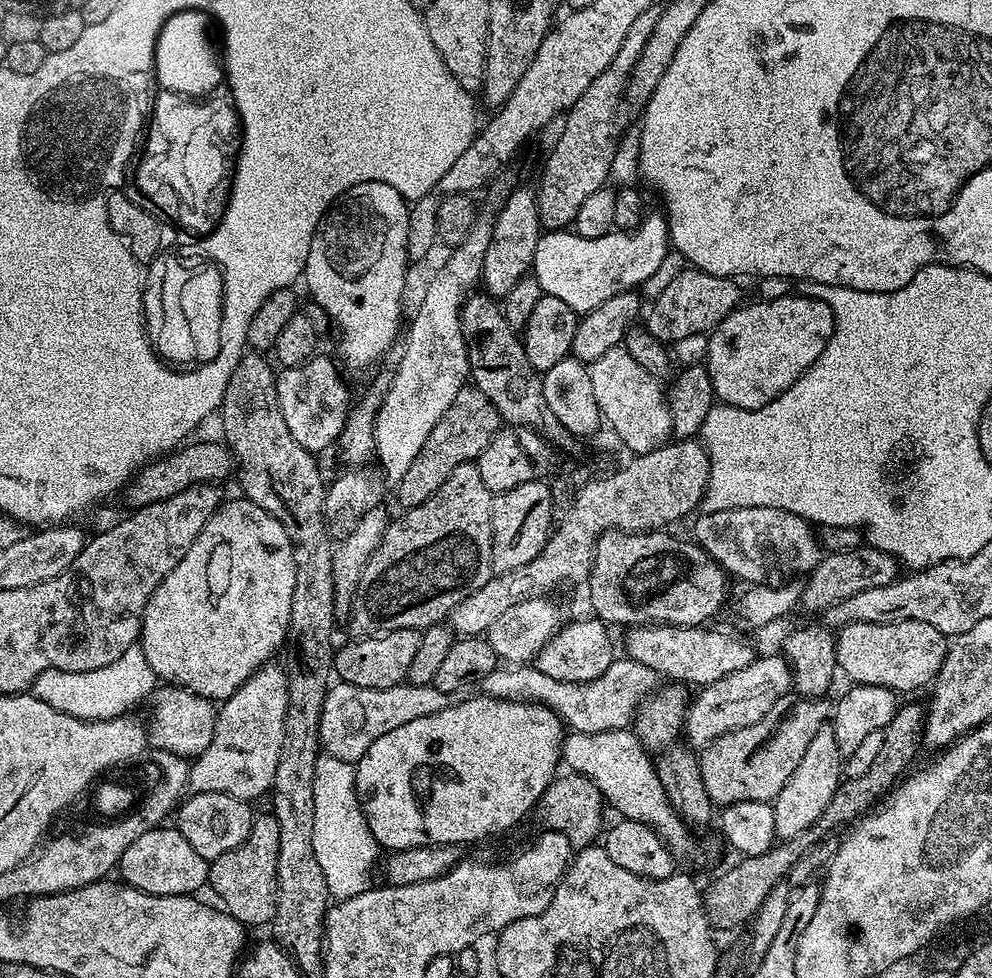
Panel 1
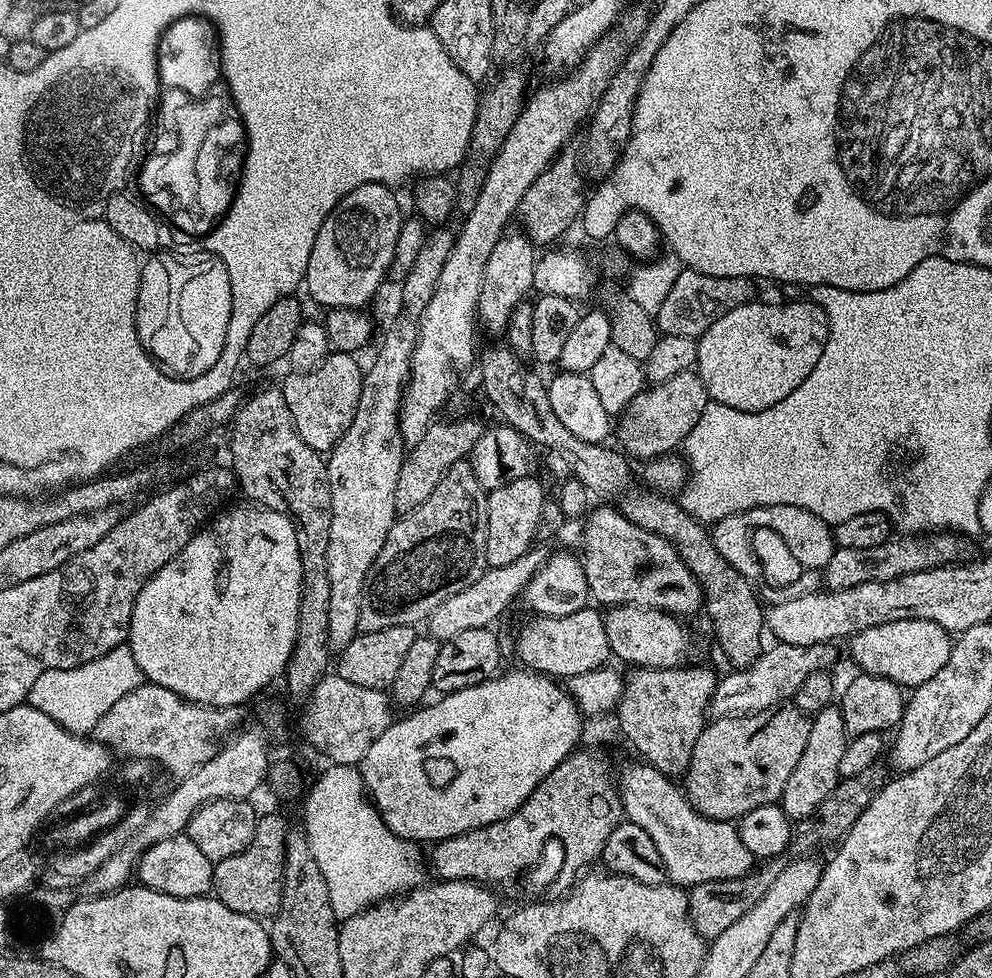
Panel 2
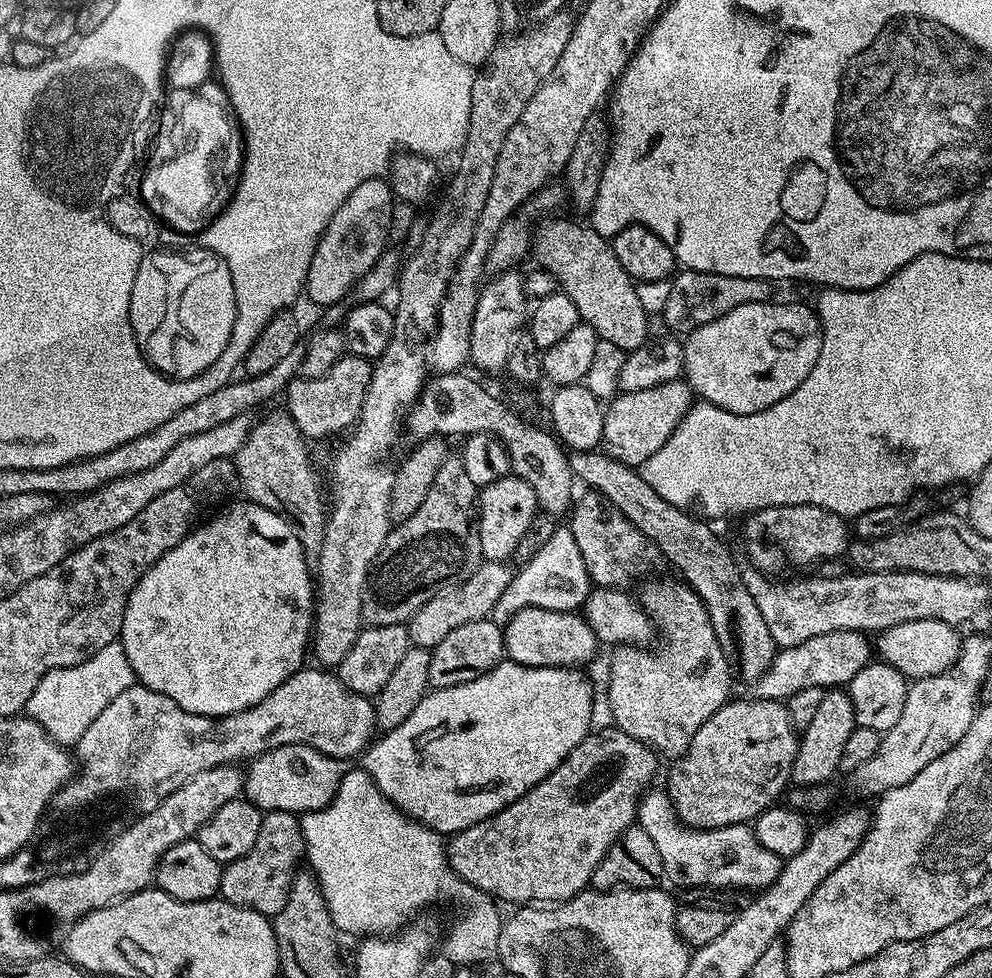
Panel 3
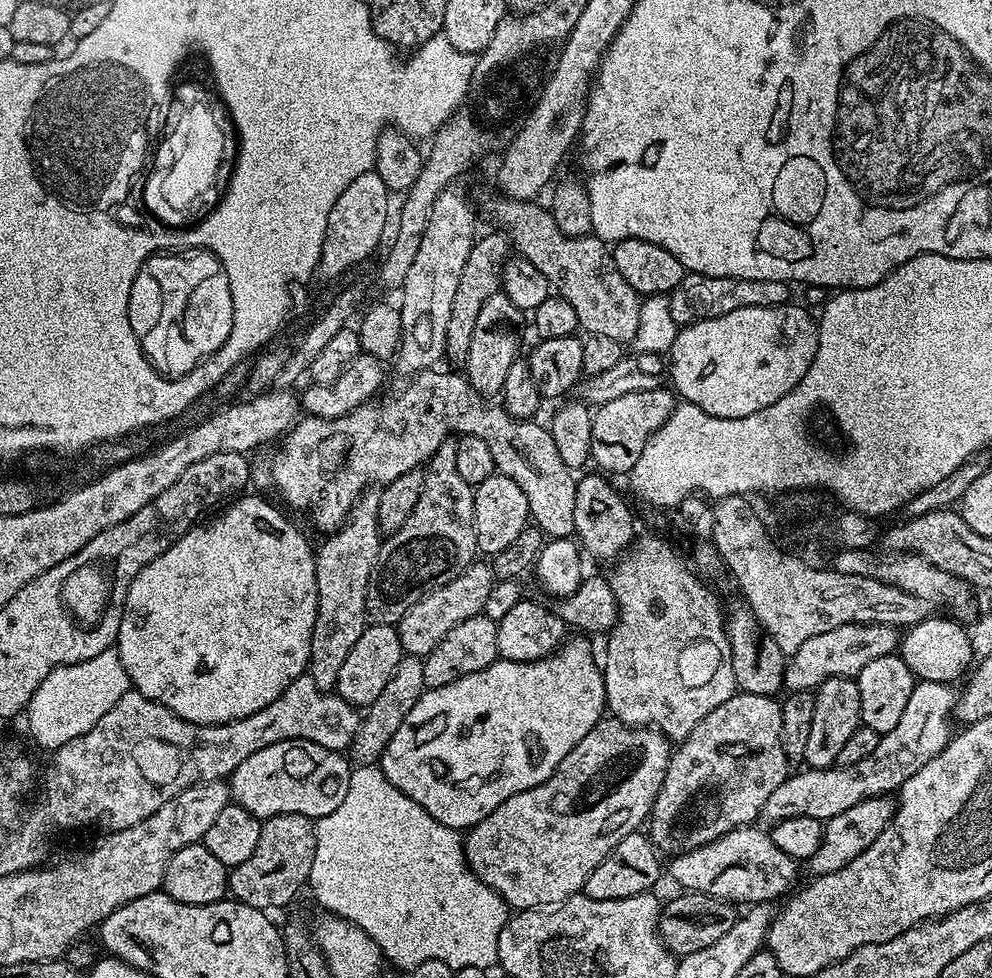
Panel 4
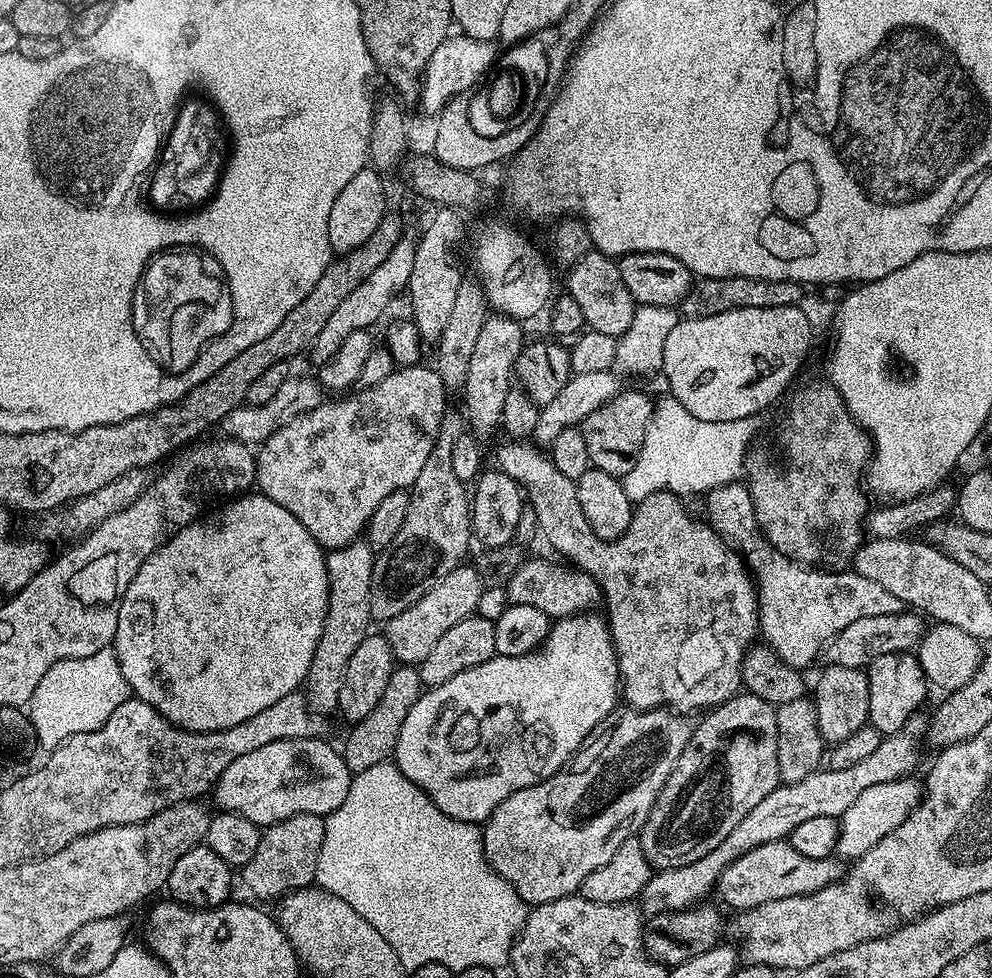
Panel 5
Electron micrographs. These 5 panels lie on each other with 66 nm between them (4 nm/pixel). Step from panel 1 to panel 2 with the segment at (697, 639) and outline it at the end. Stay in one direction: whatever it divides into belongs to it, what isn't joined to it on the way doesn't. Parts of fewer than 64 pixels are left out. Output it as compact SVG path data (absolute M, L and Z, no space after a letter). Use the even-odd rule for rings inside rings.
M618 604L609 607L603 613L604 625L606 626L606 640L610 642L610 650L615 659L625 660L636 668L679 668L685 663L684 660L692 652L692 636L683 628L681 621L670 612L659 612L653 608L638 608Z

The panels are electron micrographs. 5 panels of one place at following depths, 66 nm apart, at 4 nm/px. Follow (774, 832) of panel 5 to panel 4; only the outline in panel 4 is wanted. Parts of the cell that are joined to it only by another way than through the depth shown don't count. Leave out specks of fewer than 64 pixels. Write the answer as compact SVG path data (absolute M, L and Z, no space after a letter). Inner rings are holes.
M919 681L910 694L910 702L906 702L906 710L902 710L902 719L894 725L894 730L881 735L870 758L862 758L862 762L854 762L854 766L845 768L805 767L804 772L793 771L784 779L782 786L778 786L778 790L774 790L770 798L766 798L763 819L775 822L809 816L827 822L864 799L895 793L952 739L957 695L957 689L952 684Z

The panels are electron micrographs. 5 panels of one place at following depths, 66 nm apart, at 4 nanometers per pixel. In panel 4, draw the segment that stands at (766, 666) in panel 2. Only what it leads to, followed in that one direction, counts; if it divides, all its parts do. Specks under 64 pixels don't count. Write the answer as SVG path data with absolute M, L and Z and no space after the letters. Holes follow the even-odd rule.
M847 624L814 638L787 657L784 666L784 688L789 693L806 692L820 687L822 682L839 676L855 677L867 666L883 656L893 655L900 647L901 629L891 624Z

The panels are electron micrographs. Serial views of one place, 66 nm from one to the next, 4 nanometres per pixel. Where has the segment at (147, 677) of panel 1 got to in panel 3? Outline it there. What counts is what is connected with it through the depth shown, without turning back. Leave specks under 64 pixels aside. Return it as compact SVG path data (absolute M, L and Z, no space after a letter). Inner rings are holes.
M117 642L98 650L98 654L78 666L47 672L38 686L34 686L34 694L30 694L26 715L29 720L41 724L51 740L61 746L72 746L86 734L90 722L133 683L130 658L126 658L126 650Z

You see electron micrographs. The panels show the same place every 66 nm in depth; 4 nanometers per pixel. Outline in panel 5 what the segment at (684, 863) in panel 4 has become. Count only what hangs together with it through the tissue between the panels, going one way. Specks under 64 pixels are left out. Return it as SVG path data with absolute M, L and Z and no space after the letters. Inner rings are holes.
M787 839L775 840L754 846L754 850L746 850L746 854L724 867L716 880L714 892L735 910L747 910L768 900L814 894L814 890L837 883L845 871L845 865L839 859L806 858L806 854L798 854Z

